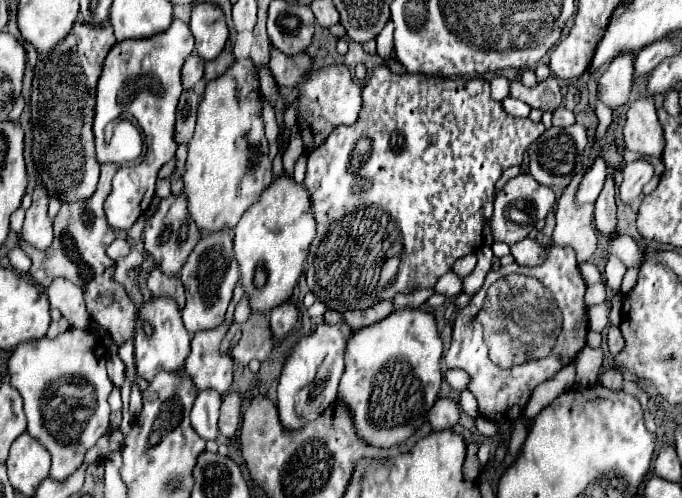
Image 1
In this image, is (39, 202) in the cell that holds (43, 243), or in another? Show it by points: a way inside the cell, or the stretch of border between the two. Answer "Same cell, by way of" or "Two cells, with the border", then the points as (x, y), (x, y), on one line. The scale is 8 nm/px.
Same cell, by way of (40, 223)

